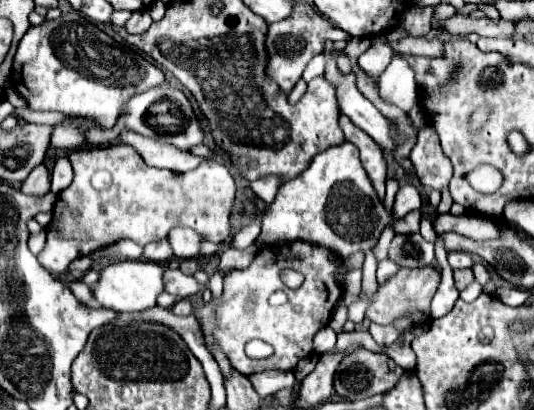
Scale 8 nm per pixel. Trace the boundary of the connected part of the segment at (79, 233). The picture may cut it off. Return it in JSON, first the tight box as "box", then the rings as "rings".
{"box":[39,143,235,275],"rings":[[[127,143],[75,149],[67,153],[67,159],[73,165],[75,177],[73,183],[57,195],[57,203],[53,207],[53,221],[47,227],[47,245],[39,253],[39,263],[51,275],[65,273],[73,259],[95,253],[121,239],[131,239],[139,245],[147,245],[151,241],[167,237],[167,233],[173,227],[191,227],[209,241],[221,243],[231,233],[229,217],[235,201],[235,185],[229,173],[229,165],[219,155],[207,157],[207,161],[203,161],[197,169],[187,173],[173,173],[167,169],[147,167],[141,155]]]}

